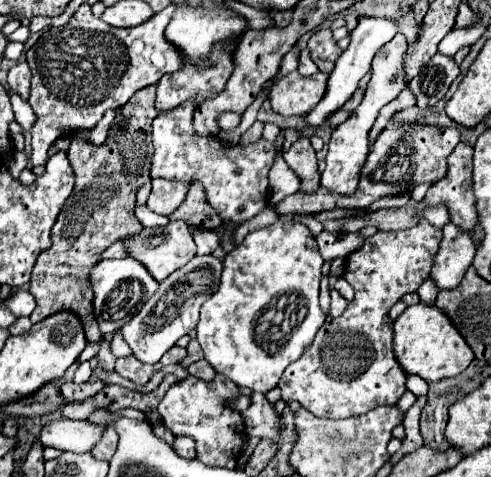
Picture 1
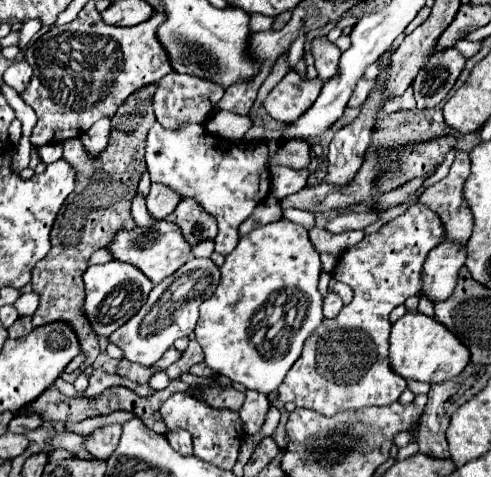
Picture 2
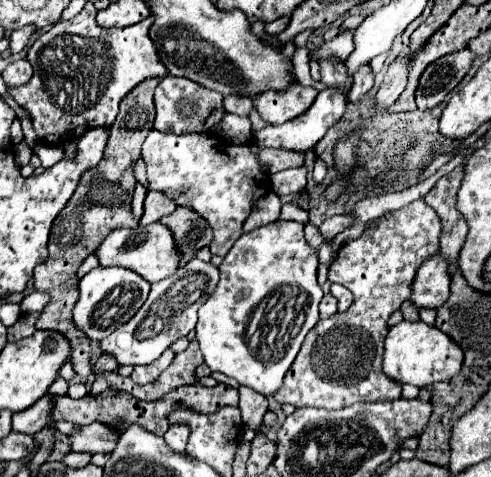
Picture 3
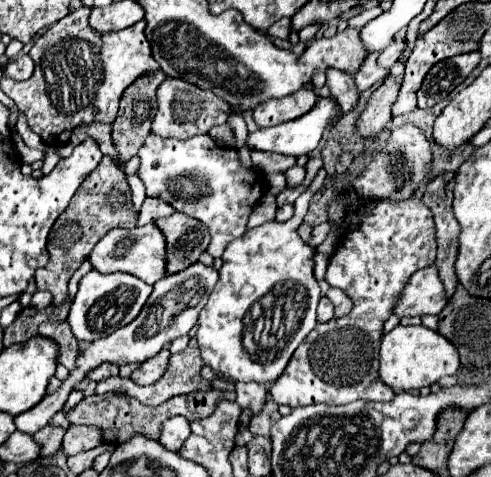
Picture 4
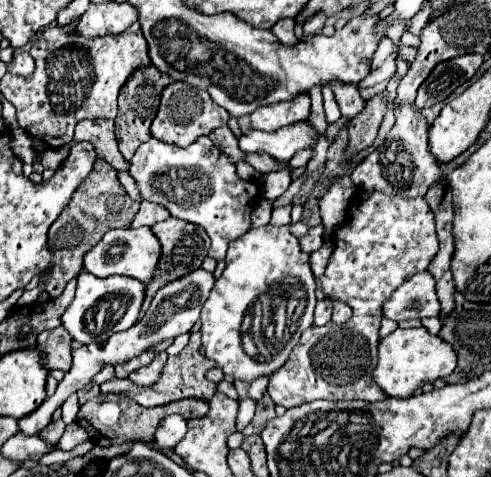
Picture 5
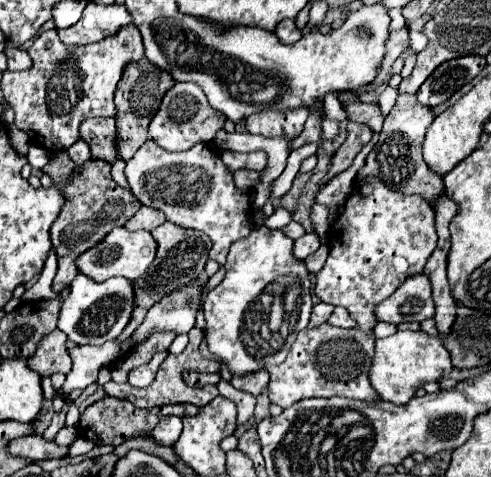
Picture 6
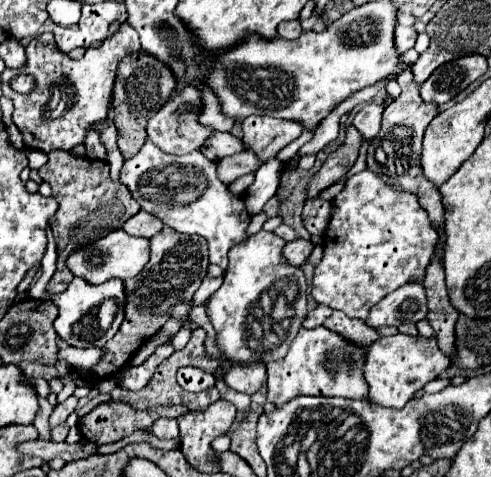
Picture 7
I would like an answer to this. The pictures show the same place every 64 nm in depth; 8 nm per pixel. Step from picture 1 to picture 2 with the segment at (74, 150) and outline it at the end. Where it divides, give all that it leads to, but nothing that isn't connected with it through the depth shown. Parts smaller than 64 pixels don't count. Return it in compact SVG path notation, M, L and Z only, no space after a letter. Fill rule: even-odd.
M150 84L148 88L140 88L140 92L134 92L120 108L118 112L112 116L112 134L110 134L110 142L108 146L102 150L102 154L98 156L88 156L86 154L86 148L82 146L82 140L80 138L70 138L70 140L64 140L62 146L64 146L64 160L70 162L70 166L76 170L76 190L66 198L66 202L62 204L60 212L58 212L58 218L52 226L52 232L50 232L50 242L52 242L52 248L50 252L40 260L36 262L34 270L32 270L32 290L40 296L40 306L38 310L34 312L32 316L32 324L34 326L40 326L40 324L48 324L52 320L64 320L68 324L72 324L72 328L76 328L76 334L80 336L80 346L82 346L82 352L86 352L86 362L82 364L80 370L88 368L98 352L100 352L100 346L98 346L98 334L92 330L92 324L88 322L86 314L84 314L84 298L86 298L86 290L84 290L84 282L82 282L82 274L86 272L88 264L90 264L90 256L108 246L112 242L112 238L120 232L120 230L134 230L136 228L136 222L134 218L130 216L130 204L136 196L136 188L138 188L138 182L142 178L142 174L146 172L146 162L144 162L144 154L146 154L146 136L144 132L148 132L152 128L152 124L156 122L154 118L154 110L152 110L152 96L156 92L156 84ZM100 176L112 180L112 182L100 182Z

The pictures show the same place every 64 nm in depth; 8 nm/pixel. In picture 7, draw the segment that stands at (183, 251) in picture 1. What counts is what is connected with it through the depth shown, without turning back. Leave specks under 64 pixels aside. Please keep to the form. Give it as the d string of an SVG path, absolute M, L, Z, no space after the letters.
M118 228L118 230L112 230L108 236L96 240L94 244L88 244L82 250L76 250L68 258L68 268L72 270L74 276L80 276L88 280L90 284L102 284L112 278L128 280L128 278L138 276L148 264L148 260L150 260L150 240L142 236L140 238L130 236L122 228Z

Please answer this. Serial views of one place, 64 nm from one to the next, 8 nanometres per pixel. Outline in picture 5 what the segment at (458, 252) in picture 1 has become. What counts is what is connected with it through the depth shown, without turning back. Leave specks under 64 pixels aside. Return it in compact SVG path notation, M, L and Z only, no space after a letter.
M426 270L406 280L384 304L384 316L396 322L426 318L440 314L440 300L436 294L436 280Z

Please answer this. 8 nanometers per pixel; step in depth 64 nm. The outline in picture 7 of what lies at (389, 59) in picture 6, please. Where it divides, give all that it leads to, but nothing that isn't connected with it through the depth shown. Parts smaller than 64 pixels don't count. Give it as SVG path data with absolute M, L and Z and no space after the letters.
M396 26L394 30L394 46L398 54L404 54L406 50L410 50L416 42L416 32L412 28L406 26Z

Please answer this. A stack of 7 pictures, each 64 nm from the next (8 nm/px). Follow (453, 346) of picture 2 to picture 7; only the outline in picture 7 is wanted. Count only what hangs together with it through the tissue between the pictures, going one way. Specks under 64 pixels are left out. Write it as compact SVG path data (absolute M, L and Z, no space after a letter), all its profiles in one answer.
M396 334L378 338L368 350L368 360L364 366L364 378L370 386L370 402L390 408L402 408L422 386L450 368L450 358L438 348L434 338Z

